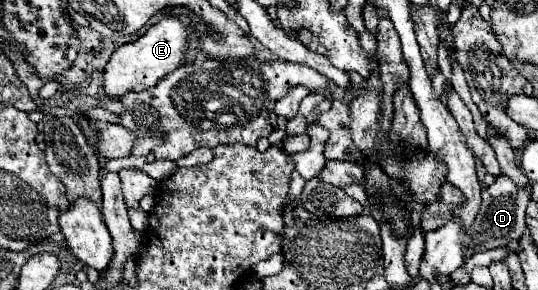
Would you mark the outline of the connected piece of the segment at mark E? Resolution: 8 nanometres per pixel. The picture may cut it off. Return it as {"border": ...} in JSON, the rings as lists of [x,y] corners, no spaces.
{"border":[[[164,17],[154,27],[150,27],[140,39],[134,43],[126,43],[118,47],[112,57],[108,59],[102,75],[102,89],[106,97],[118,99],[128,91],[144,91],[152,85],[156,85],[164,75],[174,71],[184,63],[186,55],[186,37],[190,33],[190,27],[184,25],[176,17]]]}

